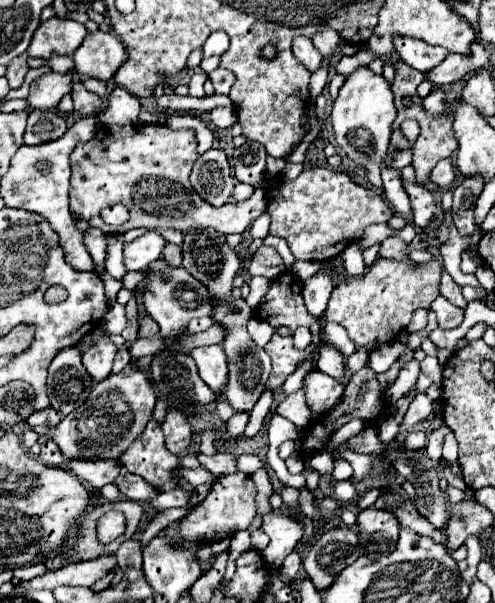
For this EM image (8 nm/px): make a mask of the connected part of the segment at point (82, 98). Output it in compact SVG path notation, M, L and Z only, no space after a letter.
M73 80L73 92L71 92L71 94L73 94L75 110L77 110L77 112L81 112L83 116L97 114L97 112L101 110L101 106L103 106L101 96L91 94L91 92L83 86L83 82L79 82L79 80Z

